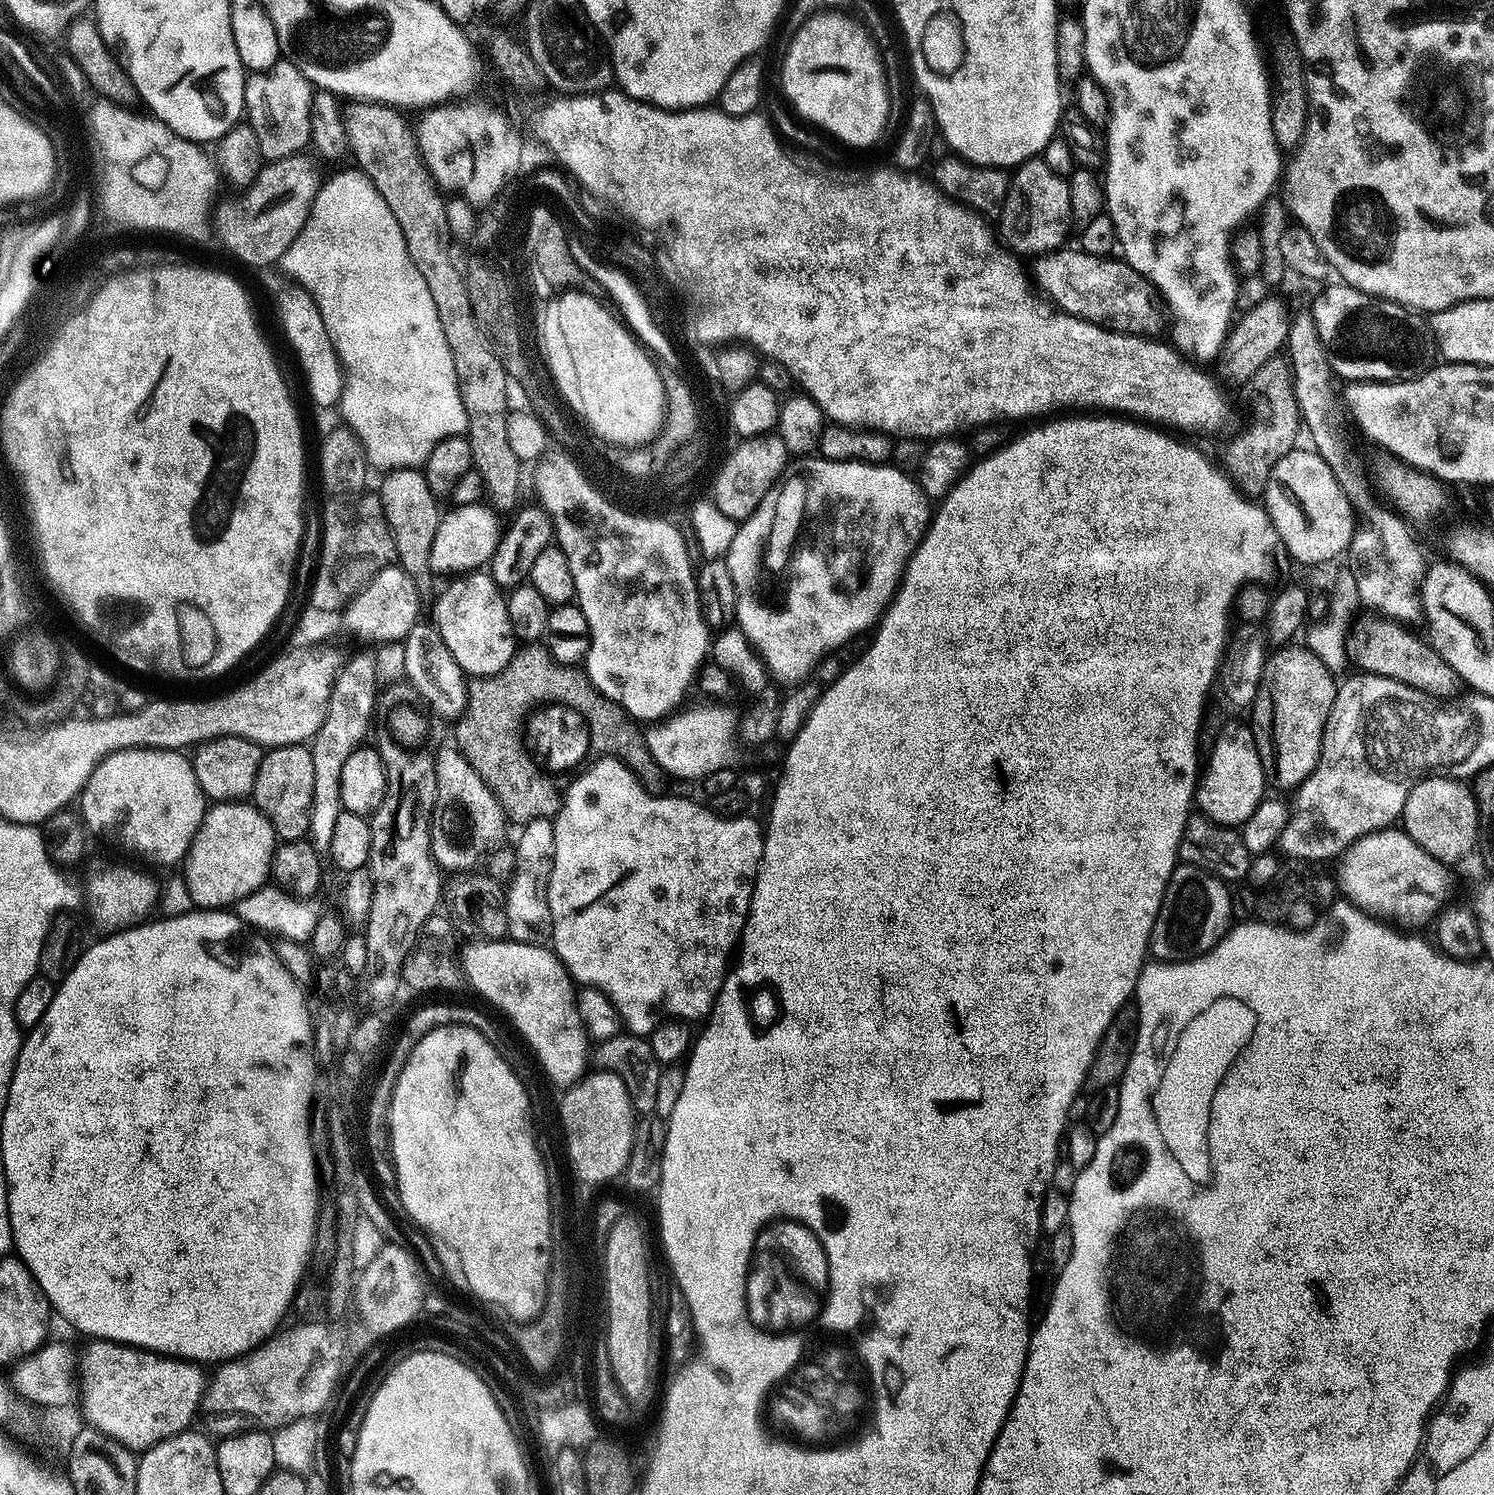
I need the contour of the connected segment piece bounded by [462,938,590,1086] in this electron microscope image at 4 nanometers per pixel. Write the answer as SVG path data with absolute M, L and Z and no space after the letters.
M493 938L490 940L480 940L479 942L472 942L468 949L463 949L462 952L462 972L468 980L472 983L472 988L480 996L485 996L494 1007L500 1012L505 1012L508 1015L508 1020L514 1027L520 1031L520 1036L526 1043L532 1047L532 1052L536 1055L536 1060L540 1063L540 1068L553 1080L556 1084L564 1084L563 1086L571 1086L585 1075L586 1069L590 1064L590 1037L587 1029L584 1028L584 1022L580 1017L580 1005L578 1003L578 992L574 987L574 981L568 974L564 963L556 957L556 953L552 951L551 947L533 944L531 942L521 942L511 938Z

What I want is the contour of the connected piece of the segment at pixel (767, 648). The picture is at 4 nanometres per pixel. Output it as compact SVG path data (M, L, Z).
M800 458L785 471L776 487L770 489L766 498L762 498L758 510L754 510L752 517L739 525L737 536L730 544L726 555L730 578L734 578L734 590L736 591L735 623L744 633L744 637L752 644L773 681L790 684L788 686L805 683L813 675L811 672L819 666L823 656L828 656L835 648L850 643L855 636L862 635L868 627L871 629L873 626L879 625L881 616L896 596L900 581L904 579L904 571L908 568L909 558L916 553L916 547L928 533L928 526L932 523L933 515L933 505L930 503L928 495L920 489L919 483L909 473L898 471L891 463L863 464L857 460L838 462L823 458Z

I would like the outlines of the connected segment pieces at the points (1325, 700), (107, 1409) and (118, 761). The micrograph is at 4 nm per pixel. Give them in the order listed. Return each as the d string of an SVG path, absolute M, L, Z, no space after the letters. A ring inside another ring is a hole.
M1280 646L1276 652L1267 657L1264 672L1261 674L1260 685L1257 688L1256 700L1250 707L1252 720L1250 727L1258 754L1262 758L1262 770L1265 781L1276 788L1289 788L1295 790L1306 777L1316 768L1316 763L1322 750L1322 738L1324 727L1328 721L1330 710L1334 706L1336 689L1338 687L1337 677L1308 649L1307 646L1292 648L1296 646Z
M93 1339L85 1344L88 1345L81 1356L79 1353L78 1360L84 1363L84 1416L91 1427L137 1454L193 1427L192 1419L198 1413L206 1385L206 1376L195 1363L161 1356L159 1352L145 1352L130 1344L115 1344L112 1340Z
M127 748L121 752L110 754L90 774L90 778L86 782L83 792L81 792L78 797L78 805L79 804L79 815L82 817L83 823L86 825L89 833L105 832L108 836L117 836L117 838L120 839L130 851L141 852L146 859L153 860L156 864L179 865L181 861L183 861L184 857L188 855L188 851L192 849L192 843L198 834L201 822L204 821L204 814L206 811L206 797L204 791L200 789L200 783L192 769L191 759L189 759L183 751L173 750L171 748Z

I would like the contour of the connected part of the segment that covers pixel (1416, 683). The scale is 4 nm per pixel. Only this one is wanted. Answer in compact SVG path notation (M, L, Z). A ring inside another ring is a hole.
M1383 618L1368 619L1372 620L1364 620L1360 625L1357 623L1350 636L1350 656L1359 671L1394 678L1439 700L1455 700L1461 695L1462 681L1458 670L1438 655L1427 639L1419 640L1414 633L1404 629L1407 627L1397 626Z

